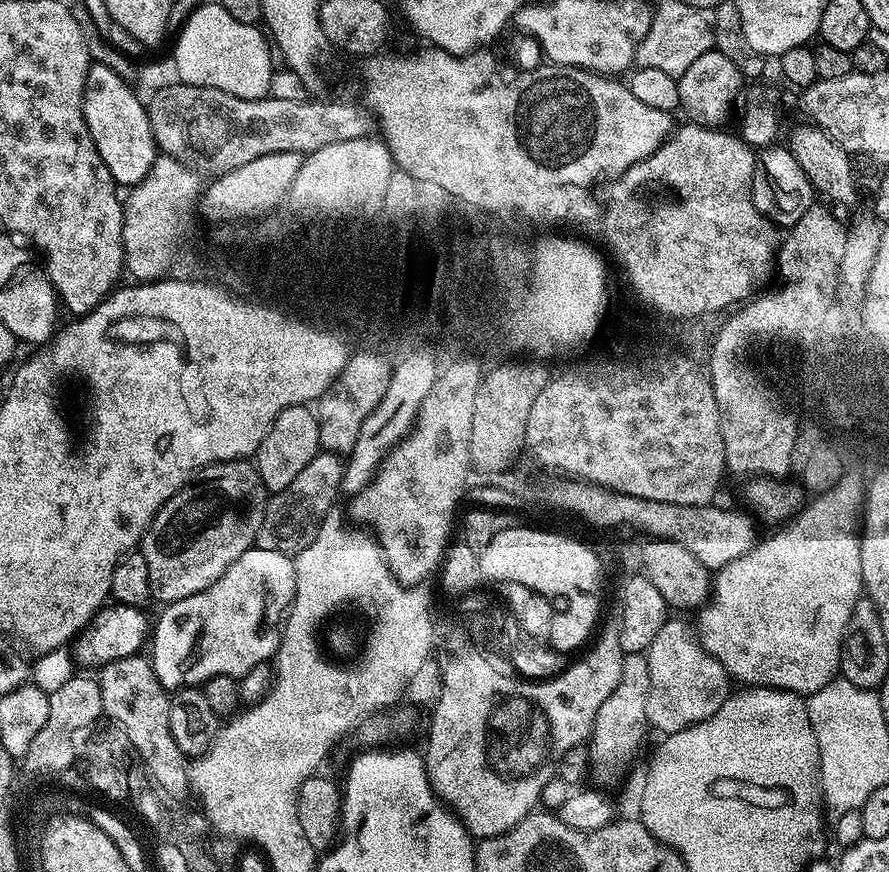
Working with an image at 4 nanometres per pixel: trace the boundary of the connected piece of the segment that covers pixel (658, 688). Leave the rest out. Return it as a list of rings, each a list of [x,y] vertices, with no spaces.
[[[705,649],[702,652],[647,652],[652,659],[650,666],[650,698],[646,702],[648,723],[660,734],[671,734],[688,728],[691,724],[710,718],[730,695],[728,672]]]

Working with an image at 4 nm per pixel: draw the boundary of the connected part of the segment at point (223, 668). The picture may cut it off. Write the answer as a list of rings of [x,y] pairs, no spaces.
[[[251,547],[242,554],[206,590],[199,590],[190,597],[169,603],[160,617],[155,617],[154,631],[150,636],[150,659],[158,682],[165,690],[181,686],[200,686],[215,676],[240,678],[252,668],[271,661],[280,645],[280,633],[286,613],[296,597],[296,561],[289,553]]]

